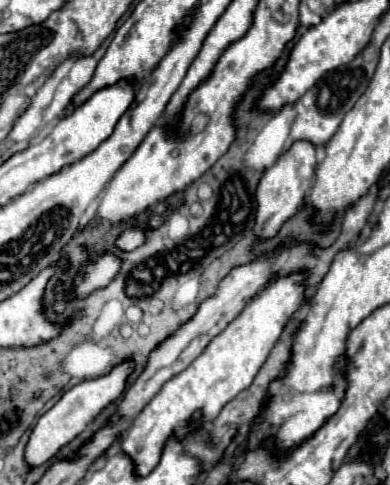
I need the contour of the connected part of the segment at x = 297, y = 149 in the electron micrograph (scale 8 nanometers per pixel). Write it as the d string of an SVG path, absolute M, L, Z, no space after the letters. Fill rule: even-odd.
M294 142L288 152L284 152L274 166L270 166L258 184L256 190L256 220L254 220L254 236L258 240L268 240L278 234L282 224L292 218L300 206L304 206L306 192L312 186L316 166L316 148L310 142Z

